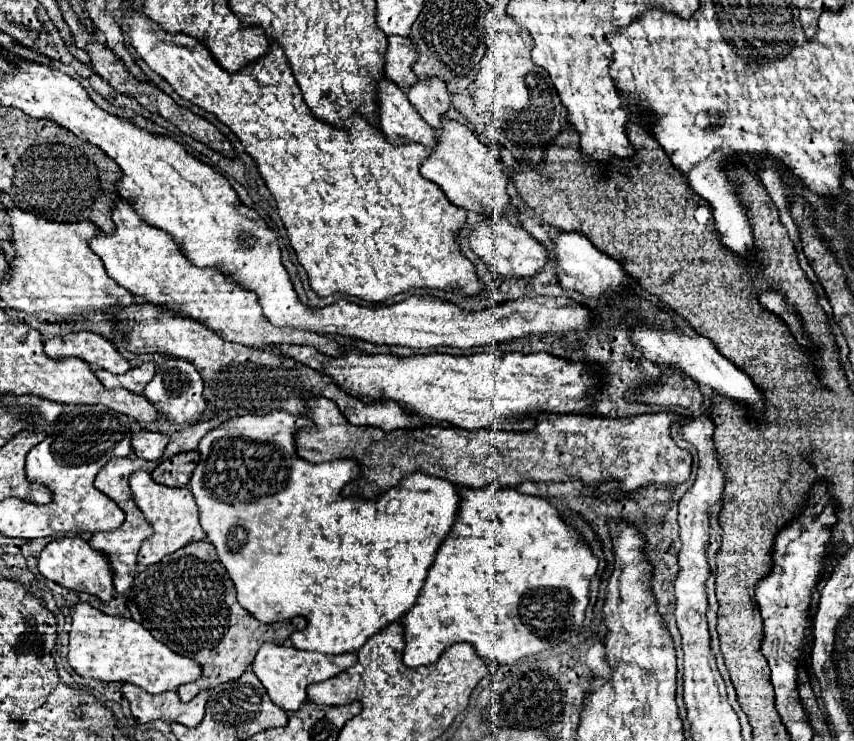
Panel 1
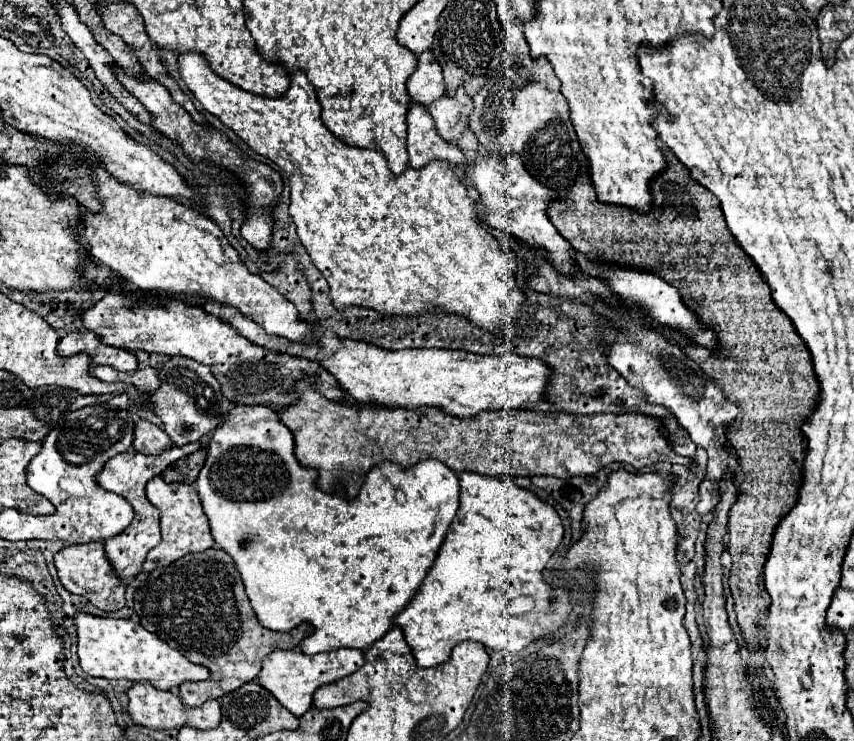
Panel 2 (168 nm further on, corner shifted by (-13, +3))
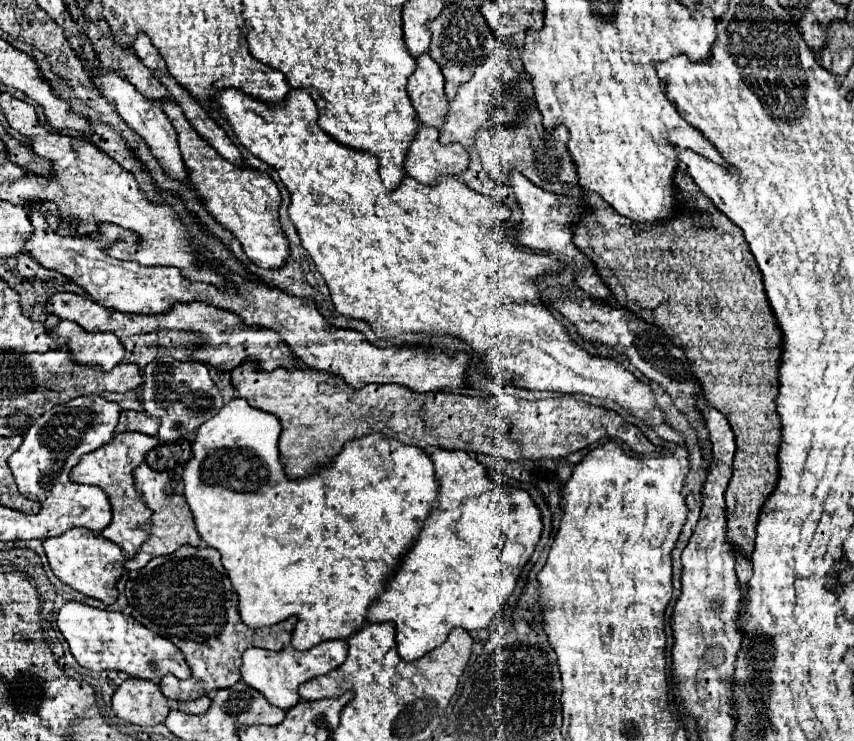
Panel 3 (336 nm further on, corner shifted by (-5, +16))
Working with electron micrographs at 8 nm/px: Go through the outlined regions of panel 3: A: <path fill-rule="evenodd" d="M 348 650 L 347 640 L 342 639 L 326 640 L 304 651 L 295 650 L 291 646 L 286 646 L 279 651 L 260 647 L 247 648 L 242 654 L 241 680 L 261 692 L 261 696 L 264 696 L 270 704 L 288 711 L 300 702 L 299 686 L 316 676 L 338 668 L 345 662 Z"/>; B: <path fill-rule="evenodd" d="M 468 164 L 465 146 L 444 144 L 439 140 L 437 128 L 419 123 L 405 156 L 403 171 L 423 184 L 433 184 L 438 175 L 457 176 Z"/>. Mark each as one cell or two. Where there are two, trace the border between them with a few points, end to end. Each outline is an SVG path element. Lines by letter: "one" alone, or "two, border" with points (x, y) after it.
A: one
B: one

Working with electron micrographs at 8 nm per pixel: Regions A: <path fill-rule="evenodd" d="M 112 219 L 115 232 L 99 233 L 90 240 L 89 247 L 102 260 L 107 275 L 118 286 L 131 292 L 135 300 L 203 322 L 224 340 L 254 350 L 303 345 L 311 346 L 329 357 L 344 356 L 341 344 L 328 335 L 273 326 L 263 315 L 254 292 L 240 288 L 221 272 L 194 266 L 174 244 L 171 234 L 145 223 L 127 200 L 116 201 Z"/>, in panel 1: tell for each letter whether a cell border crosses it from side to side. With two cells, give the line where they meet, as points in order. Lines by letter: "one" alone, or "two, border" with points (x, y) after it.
A: one

